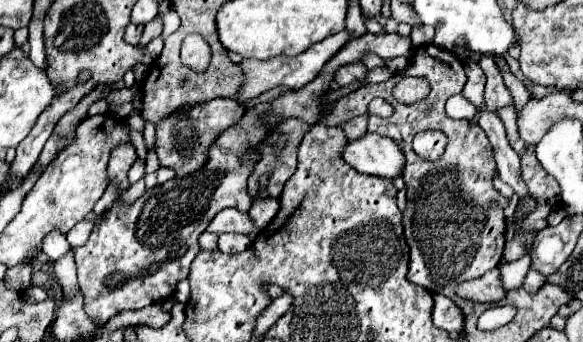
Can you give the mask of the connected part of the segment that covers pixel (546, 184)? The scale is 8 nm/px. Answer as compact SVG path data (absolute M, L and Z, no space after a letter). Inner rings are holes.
M526 144L526 152L520 156L522 178L530 190L530 196L536 200L536 210L526 218L526 226L544 228L548 214L560 206L560 186L548 172L544 172L542 164L534 154L534 144Z

